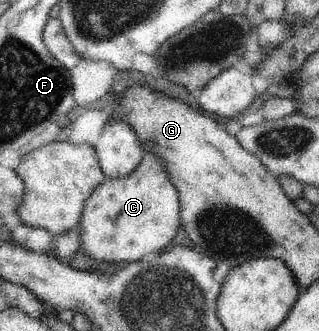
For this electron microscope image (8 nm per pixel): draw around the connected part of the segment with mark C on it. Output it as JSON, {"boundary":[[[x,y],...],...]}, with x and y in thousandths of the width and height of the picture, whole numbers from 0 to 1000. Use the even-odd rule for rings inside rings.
{"boundary":[[[476,456],[448,462],[445,492],[395,535],[323,547],[273,601],[257,650],[245,665],[251,746],[270,773],[292,785],[329,785],[376,801],[379,792],[429,792],[502,767],[555,713],[564,668],[564,604],[555,571],[527,538],[520,511],[495,468]]]}

